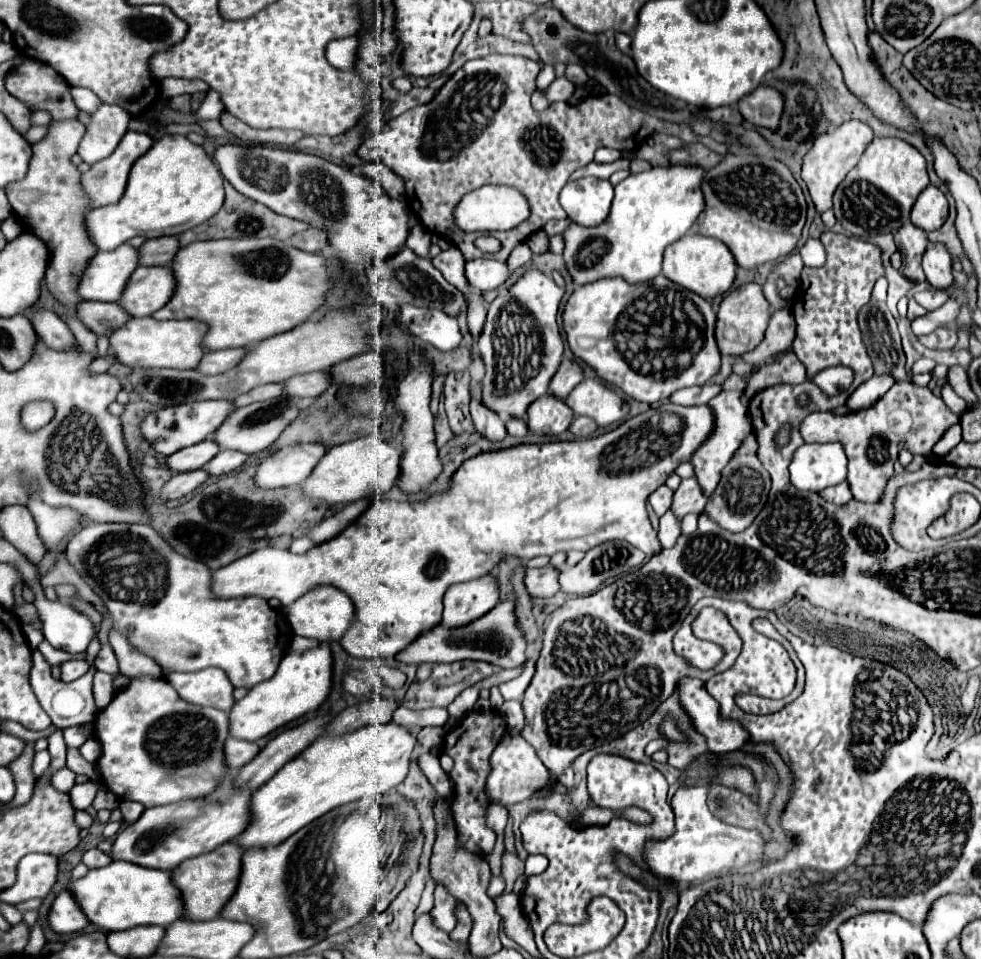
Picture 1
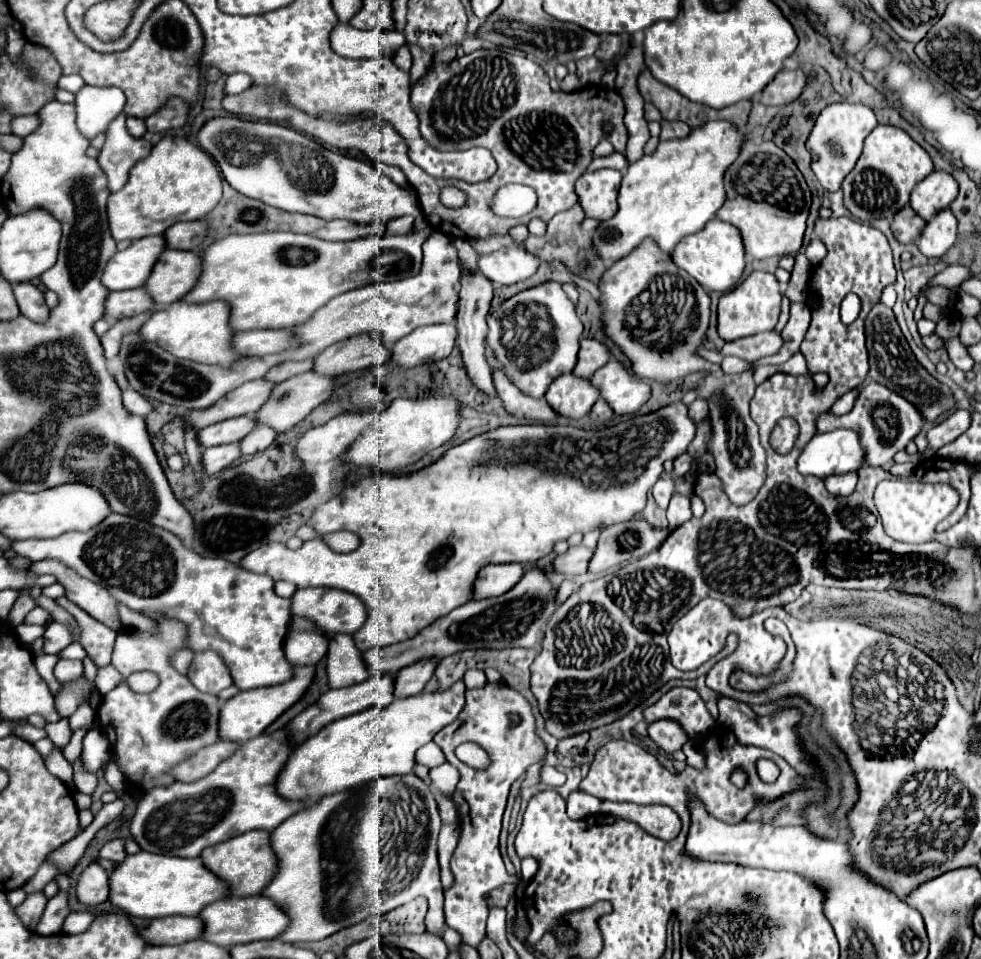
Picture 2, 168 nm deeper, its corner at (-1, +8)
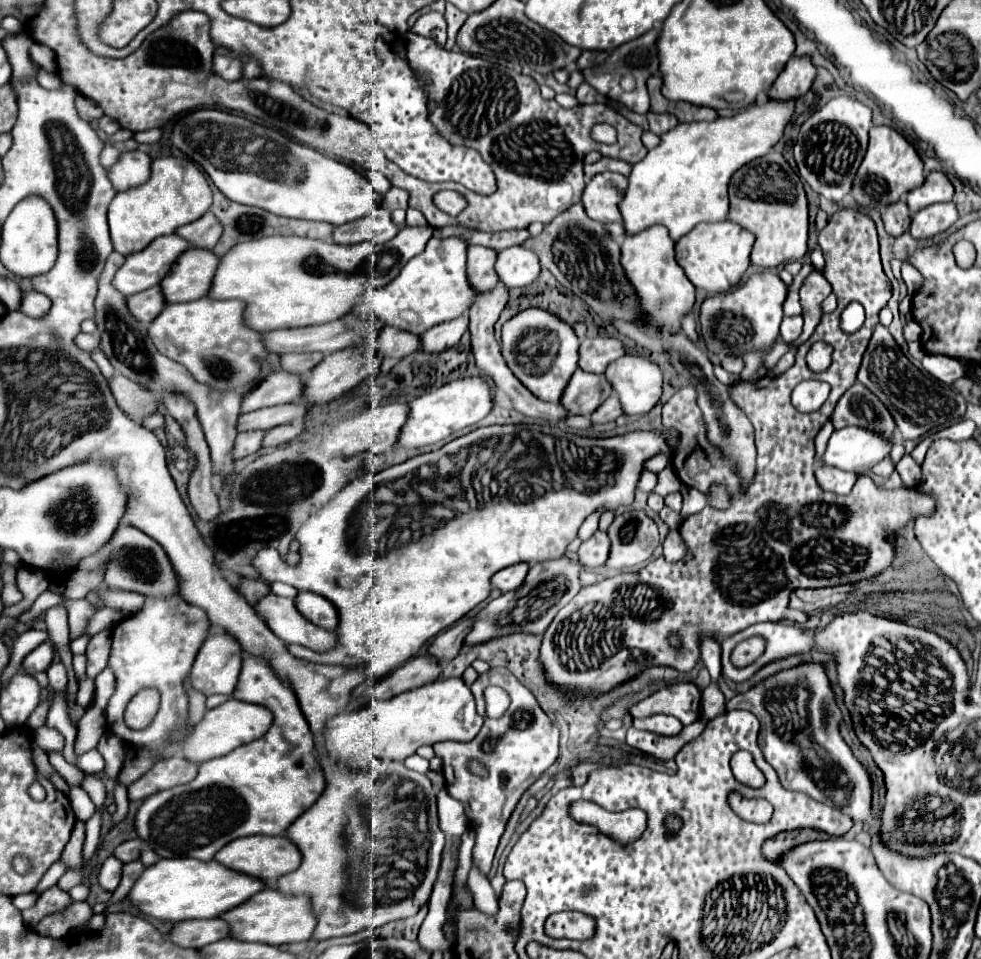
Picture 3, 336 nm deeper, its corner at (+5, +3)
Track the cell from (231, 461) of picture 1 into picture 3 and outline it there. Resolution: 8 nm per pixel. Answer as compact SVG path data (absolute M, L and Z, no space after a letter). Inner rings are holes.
M292 423L292 425L278 425L270 431L266 431L264 439L262 439L262 447L278 447L282 443L292 441L296 435L302 433L302 425Z

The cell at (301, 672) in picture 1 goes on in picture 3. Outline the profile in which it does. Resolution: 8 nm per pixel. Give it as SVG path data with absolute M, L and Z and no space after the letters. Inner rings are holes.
M228 699L224 705L206 711L204 719L194 727L194 733L190 735L190 741L184 743L186 759L190 759L194 763L204 763L204 761L214 759L218 755L226 755L240 745L256 741L272 725L272 715L270 713L272 711L262 707L262 705L244 703L244 701L238 701L238 699Z

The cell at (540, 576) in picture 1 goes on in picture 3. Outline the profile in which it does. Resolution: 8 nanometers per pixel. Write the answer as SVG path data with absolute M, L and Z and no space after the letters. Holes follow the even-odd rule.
M596 531L588 541L584 541L580 545L580 549L578 549L578 561L586 569L596 569L596 567L600 567L600 565L606 563L608 549L610 549L610 541L608 541L606 533Z

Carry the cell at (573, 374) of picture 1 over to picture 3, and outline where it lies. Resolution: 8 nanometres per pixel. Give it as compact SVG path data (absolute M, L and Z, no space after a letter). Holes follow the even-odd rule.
M596 337L596 339L584 339L580 343L580 369L588 373L604 373L606 365L614 359L622 357L624 345L618 339L612 337Z

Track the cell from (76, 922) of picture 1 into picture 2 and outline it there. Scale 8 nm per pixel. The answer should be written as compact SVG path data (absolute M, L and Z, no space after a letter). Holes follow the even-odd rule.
M90 864L76 886L78 900L90 906L96 906L104 900L108 900L108 872L100 864Z

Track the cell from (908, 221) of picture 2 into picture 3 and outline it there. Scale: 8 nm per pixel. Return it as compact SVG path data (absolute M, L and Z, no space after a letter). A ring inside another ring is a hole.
M898 201L890 207L886 207L882 213L882 221L884 221L888 235L892 235L892 237L904 235L912 223L912 213L910 213L906 201Z

